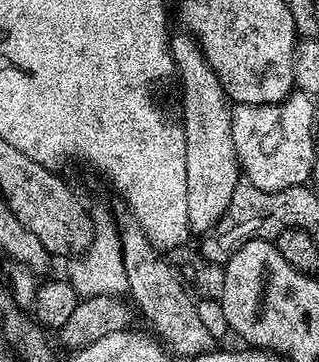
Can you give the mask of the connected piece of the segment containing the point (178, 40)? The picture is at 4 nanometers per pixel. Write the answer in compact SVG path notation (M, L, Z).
M185 32L170 34L170 55L174 61L174 74L182 85L182 118L180 125L184 132L184 169L188 178L188 224L195 235L204 236L224 216L228 204L232 202L232 192L236 192L240 181L240 167L236 148L232 144L230 127L231 103L222 91L216 72L208 64L197 40Z

